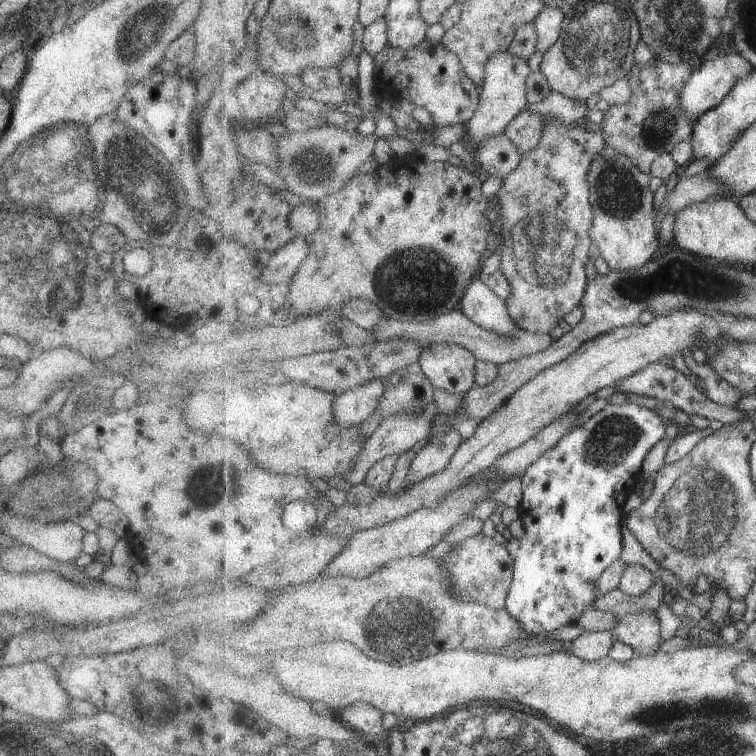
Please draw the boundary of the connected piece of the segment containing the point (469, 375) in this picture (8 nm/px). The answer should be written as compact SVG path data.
M437 343L424 348L417 366L431 380L435 388L466 395L476 386L476 364L478 363L473 351L455 343Z

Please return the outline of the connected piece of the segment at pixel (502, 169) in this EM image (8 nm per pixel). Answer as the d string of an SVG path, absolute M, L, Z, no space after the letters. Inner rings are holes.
M505 133L485 139L475 150L476 161L488 172L501 180L513 172L522 161L519 147Z

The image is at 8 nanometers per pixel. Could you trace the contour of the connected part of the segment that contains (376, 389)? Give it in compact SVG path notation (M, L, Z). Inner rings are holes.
M375 379L354 389L346 390L334 404L337 422L344 427L365 422L380 405L386 392L384 379Z

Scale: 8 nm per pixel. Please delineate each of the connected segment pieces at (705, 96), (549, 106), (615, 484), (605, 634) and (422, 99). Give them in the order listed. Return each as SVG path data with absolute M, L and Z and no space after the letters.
M731 50L726 55L715 56L715 58L706 57L705 62L693 73L693 76L681 93L682 107L696 122L703 113L719 106L721 101L732 92L733 87L740 79L747 76L753 69L753 63L735 50Z
M552 91L552 93L541 102L530 103L527 108L530 111L539 113L544 120L544 124L555 119L566 125L579 123L587 116L588 101L572 99L566 94Z
M608 404L600 411L596 412L584 425L573 429L567 433L551 450L548 450L534 465L531 465L525 471L522 481L522 501L519 503L519 518L523 522L524 535L520 539L510 539L506 546L513 555L515 562L514 579L510 590L507 603L507 610L511 612L513 618L519 621L519 624L528 633L549 632L557 630L565 624L569 624L573 618L583 614L596 598L596 588L599 577L623 554L623 534L621 534L621 525L625 519L630 506L634 502L633 490L640 482L639 478L643 475L644 462L651 452L652 448L665 436L668 429L668 423L661 420L655 410L641 407L637 404Z
M584 631L571 645L571 651L586 661L596 661L610 654L617 636L612 631Z
M425 39L410 49L388 44L373 55L373 60L375 71L379 72L379 68L383 67L383 72L387 74L385 80L391 78L399 96L429 110L434 116L434 128L448 127L454 123L467 124L479 108L480 90L476 82L468 75L457 53L440 42L431 44Z

